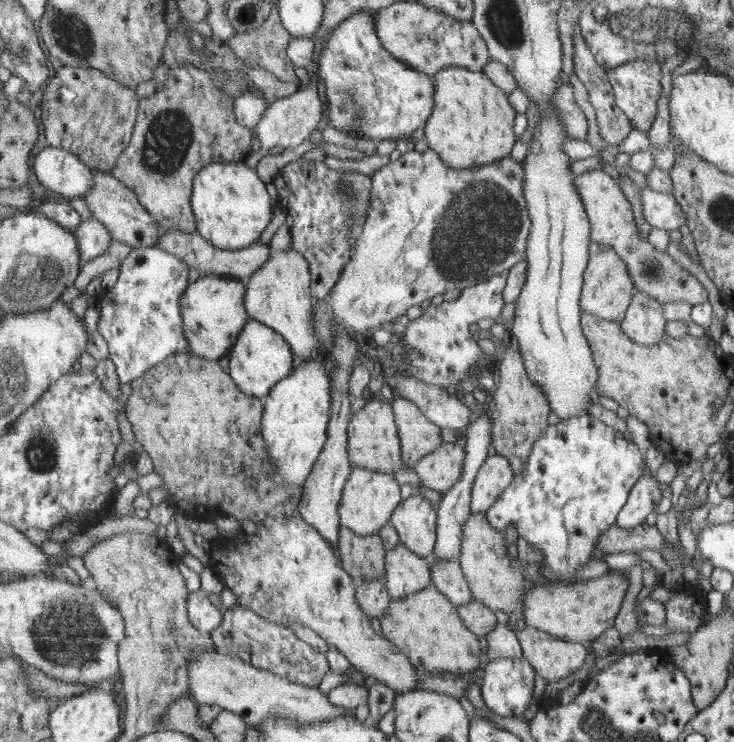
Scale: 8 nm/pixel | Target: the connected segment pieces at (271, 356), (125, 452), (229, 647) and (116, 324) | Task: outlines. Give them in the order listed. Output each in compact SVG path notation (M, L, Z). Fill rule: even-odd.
M255 319L247 322L229 354L229 368L233 380L241 391L258 398L266 398L275 384L285 380L294 371L293 364L295 352L286 337Z
M123 440L115 454L115 466L119 472L128 476L129 480L137 480L139 476L154 472L154 462L143 444L135 441L130 443Z
M239 604L225 610L223 625L220 625L210 637L214 640L219 653L239 656L241 660L253 664L255 668L275 672L294 683L317 687L329 670L325 654L313 650L307 642L297 638L293 630L272 623L259 616L259 613Z
M161 247L135 248L122 262L118 280L112 289L101 289L97 296L102 306L97 331L105 338L109 357L115 363L121 383L132 383L151 367L162 363L175 354L188 354L189 341L183 328L182 299L190 287L191 267L177 255Z

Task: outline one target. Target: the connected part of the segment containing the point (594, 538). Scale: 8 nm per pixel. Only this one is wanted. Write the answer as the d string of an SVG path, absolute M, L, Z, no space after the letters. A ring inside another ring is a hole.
M591 414L560 420L547 428L535 443L526 470L515 474L511 487L485 516L502 533L507 526L515 525L519 535L544 554L546 566L556 574L565 575L569 584L584 582L574 573L590 563L591 554L599 546L602 535L617 525L618 515L626 507L635 484L645 476L645 470L646 453L635 442L627 440L619 429Z

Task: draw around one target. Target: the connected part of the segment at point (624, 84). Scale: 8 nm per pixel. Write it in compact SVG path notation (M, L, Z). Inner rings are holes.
M663 59L635 60L631 64L623 64L609 72L611 85L614 87L616 103L629 117L633 128L649 132L658 115L658 102L660 97L661 65Z

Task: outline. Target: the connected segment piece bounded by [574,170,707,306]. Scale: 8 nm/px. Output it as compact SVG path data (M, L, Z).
M591 170L591 172L577 175L574 181L591 221L593 244L601 243L615 250L619 258L625 262L629 276L634 281L638 292L642 291L665 304L681 301L695 306L706 301L707 292L697 282L697 278L693 278L689 271L681 272L677 262L665 250L659 251L651 241L643 239L631 202L625 198L613 171Z

